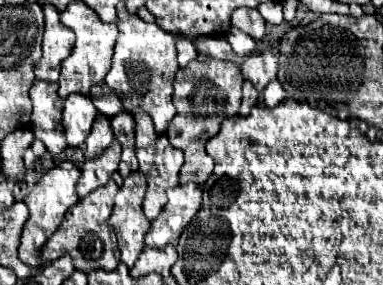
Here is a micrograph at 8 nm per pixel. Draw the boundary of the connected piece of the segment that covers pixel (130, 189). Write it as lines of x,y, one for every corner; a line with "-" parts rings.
137,174
129,178
129,182
123,184
123,188
119,188
117,194
117,202
113,208
113,214
109,218
111,228
117,234
117,242
119,242
119,252
121,252
121,260
131,268
133,262
137,260
137,254
141,254
143,250
143,236
147,234
151,222
145,218
139,198
141,194
145,194
145,184
137,182

